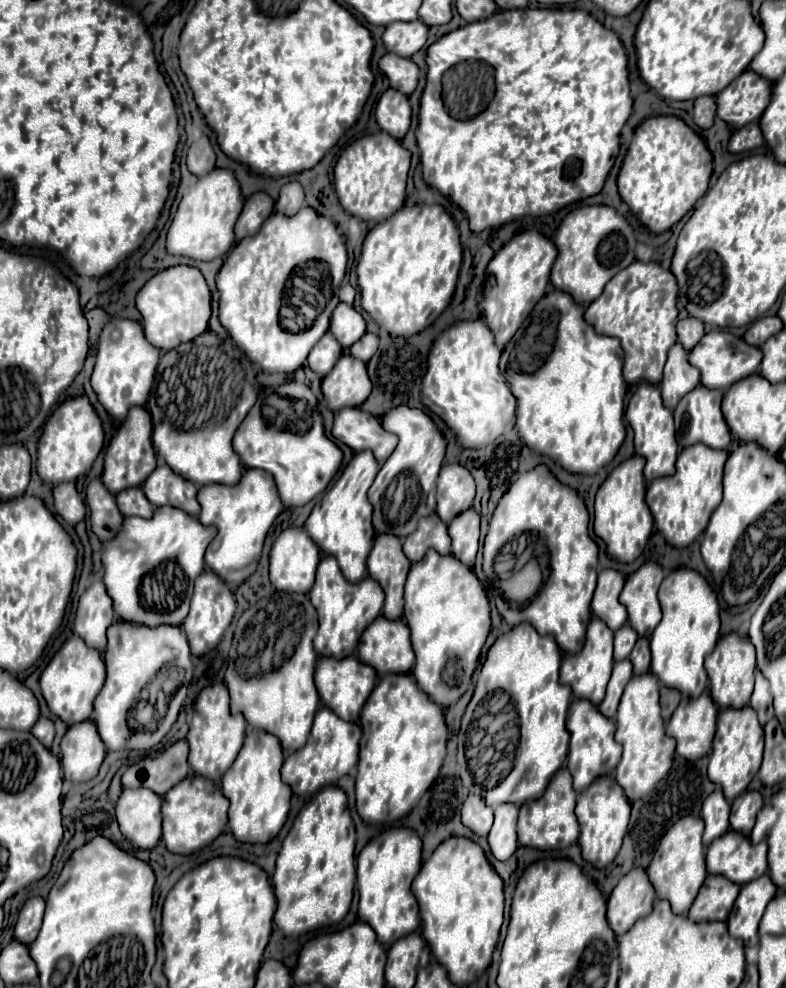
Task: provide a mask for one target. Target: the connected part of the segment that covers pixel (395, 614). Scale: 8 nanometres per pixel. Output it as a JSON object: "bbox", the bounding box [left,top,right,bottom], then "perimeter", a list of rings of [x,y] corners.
{"bbox":[368,534,410,620],"perimeter":[[[376,534],[368,556],[368,576],[376,578],[376,582],[384,586],[386,600],[382,612],[386,618],[396,620],[402,616],[402,588],[408,570],[410,560],[402,552],[402,540],[392,534]]]}

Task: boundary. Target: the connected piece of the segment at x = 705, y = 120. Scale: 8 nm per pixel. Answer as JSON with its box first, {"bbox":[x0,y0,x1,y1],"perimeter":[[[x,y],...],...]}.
{"bbox":[694,96,716,128],"perimeter":[[[700,96],[694,100],[694,122],[700,128],[710,128],[716,116],[714,96]]]}

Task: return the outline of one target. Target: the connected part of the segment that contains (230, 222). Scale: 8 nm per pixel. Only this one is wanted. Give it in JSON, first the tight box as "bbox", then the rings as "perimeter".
{"bbox":[166,168,244,260],"perimeter":[[[214,168],[200,176],[188,188],[176,208],[176,216],[166,234],[166,252],[196,260],[214,260],[226,256],[236,242],[234,224],[242,212],[242,206],[244,198],[232,170]]]}

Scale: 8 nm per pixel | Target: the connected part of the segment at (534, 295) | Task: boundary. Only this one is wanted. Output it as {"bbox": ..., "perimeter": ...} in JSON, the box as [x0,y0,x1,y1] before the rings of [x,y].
{"bbox":[482,230,558,350],"perimeter":[[[526,230],[506,242],[500,252],[490,260],[482,292],[482,312],[500,350],[516,334],[520,322],[524,322],[524,318],[532,312],[532,306],[546,294],[548,274],[552,262],[556,260],[556,254],[558,250],[552,240],[536,230]]]}

